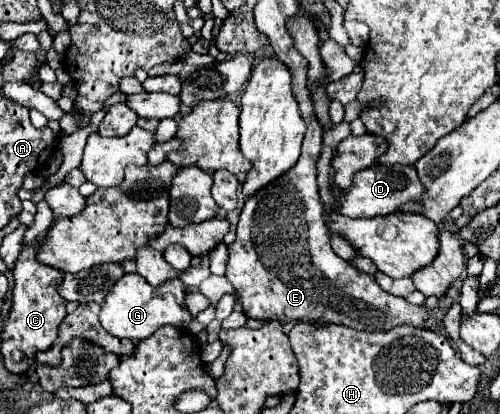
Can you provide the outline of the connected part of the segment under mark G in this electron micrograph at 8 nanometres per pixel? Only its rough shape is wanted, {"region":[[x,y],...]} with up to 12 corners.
{"region":[[138,273],[114,283],[100,311],[110,335],[148,339],[186,327],[180,279],[152,287]]}

